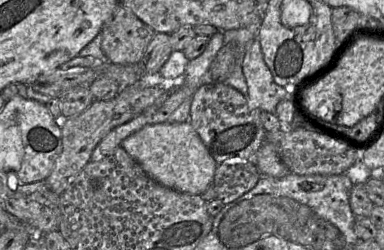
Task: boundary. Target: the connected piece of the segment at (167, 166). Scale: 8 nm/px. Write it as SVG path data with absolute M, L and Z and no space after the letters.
M189 121L145 125L124 139L121 146L152 180L192 195L202 195L212 184L218 165Z

